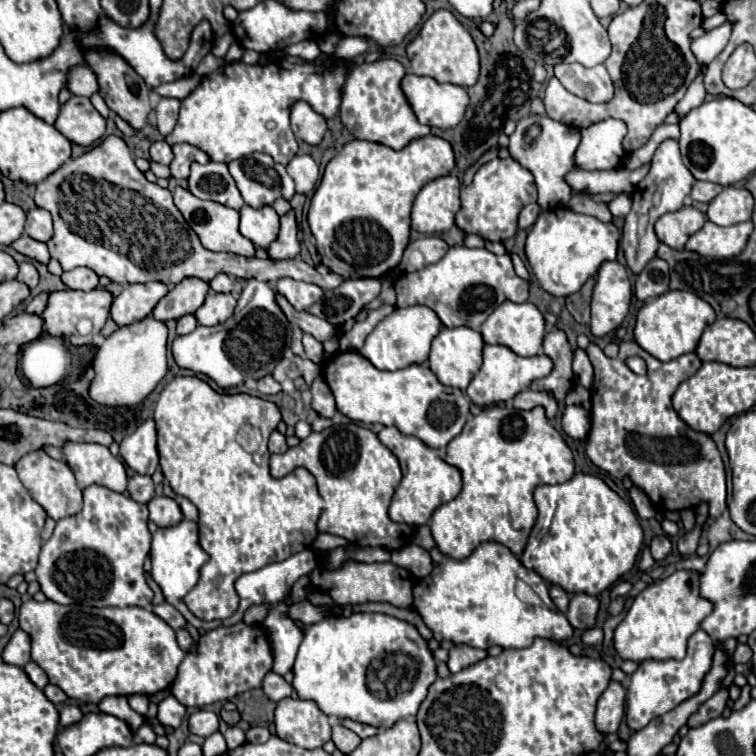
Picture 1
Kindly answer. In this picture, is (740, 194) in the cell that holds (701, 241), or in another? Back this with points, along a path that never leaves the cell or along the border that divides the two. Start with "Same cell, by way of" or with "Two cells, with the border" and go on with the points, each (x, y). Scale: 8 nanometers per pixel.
Two cells, with the border (707, 221), (713, 222), (714, 224), (723, 227), (733, 226), (734, 224), (739, 224), (740, 222), (751, 221)

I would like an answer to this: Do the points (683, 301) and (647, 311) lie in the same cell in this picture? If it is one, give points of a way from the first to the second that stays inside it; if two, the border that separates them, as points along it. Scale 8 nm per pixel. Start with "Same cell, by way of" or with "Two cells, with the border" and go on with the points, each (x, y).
Same cell, by way of (665, 299)

